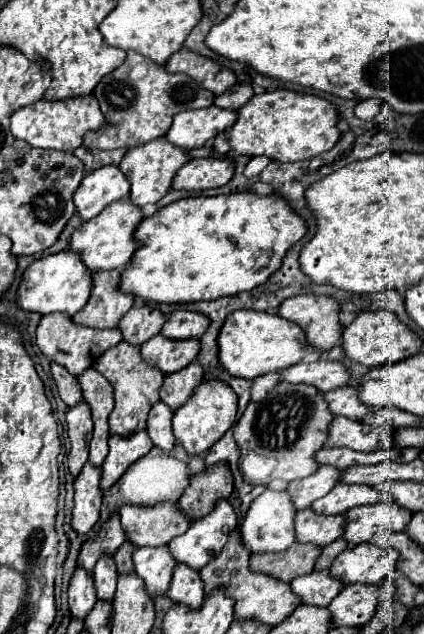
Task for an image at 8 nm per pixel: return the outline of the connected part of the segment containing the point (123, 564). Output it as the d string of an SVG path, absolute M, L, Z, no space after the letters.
M125 541L125 543L117 549L117 553L113 555L119 575L123 575L123 573L133 573L133 561L131 561L131 553L133 553L133 551L135 551L135 547L129 545L129 541Z

